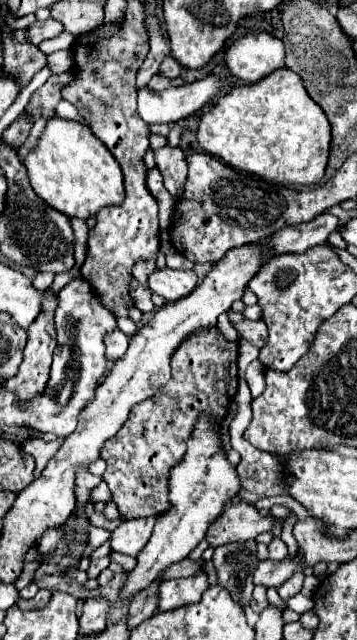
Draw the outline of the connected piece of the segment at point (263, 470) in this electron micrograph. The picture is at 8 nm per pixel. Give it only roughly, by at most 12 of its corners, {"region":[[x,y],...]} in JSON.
{"region":[[238,382],[238,412],[230,422],[230,444],[240,452],[236,466],[240,498],[286,494],[282,458],[242,438],[248,428],[250,390]]}

